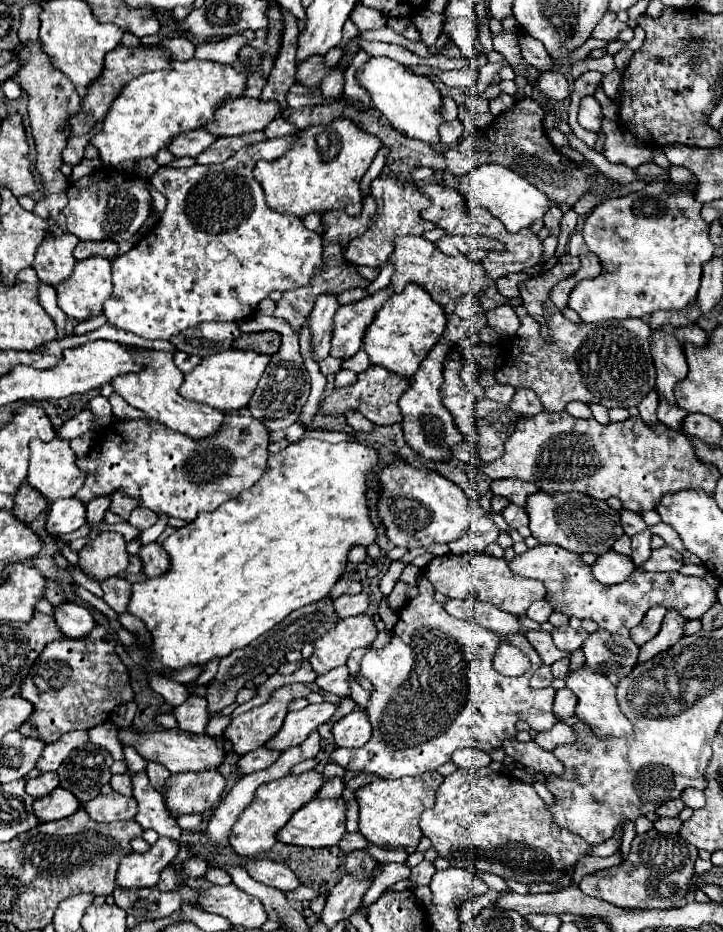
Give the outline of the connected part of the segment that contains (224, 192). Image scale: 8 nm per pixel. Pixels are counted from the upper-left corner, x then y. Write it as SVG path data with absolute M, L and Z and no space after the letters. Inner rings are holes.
M285 136L285 138L275 138L275 140L263 140L263 142L257 142L257 144L249 144L245 148L241 148L239 152L235 152L229 160L225 160L223 164L213 164L213 166L191 166L191 168L159 168L155 172L155 176L151 178L151 184L167 198L167 208L165 212L161 214L159 222L149 230L149 234L133 248L129 250L127 254L119 256L115 262L113 262L113 296L109 296L109 300L105 300L103 304L103 312L107 316L107 322L115 328L121 328L121 330L129 330L137 336L143 336L147 340L169 340L173 334L185 330L185 328L193 328L193 326L199 326L201 322L211 322L211 320L227 320L227 322L237 322L237 320L243 320L245 316L251 316L255 310L257 310L257 304L269 296L271 290L293 290L293 288L299 288L299 286L305 286L311 282L313 274L319 270L321 266L321 254L323 254L323 248L321 248L321 236L317 232L311 232L303 226L303 222L297 218L297 216L285 216L281 212L273 212L273 208L267 208L265 204L265 194L263 194L263 188L261 184L253 178L253 166L257 160L275 160L277 156L283 156L289 146L293 144L293 136ZM211 242L211 254L207 254L207 244Z

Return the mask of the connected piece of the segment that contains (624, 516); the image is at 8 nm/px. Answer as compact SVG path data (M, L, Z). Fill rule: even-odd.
M621 510L621 526L627 536L635 536L637 532L647 528L643 518L637 512L629 512L629 510Z

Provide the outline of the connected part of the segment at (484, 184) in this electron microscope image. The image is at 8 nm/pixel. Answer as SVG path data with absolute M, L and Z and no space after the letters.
M485 164L475 170L471 170L467 176L463 176L459 184L459 194L465 198L467 208L485 208L489 210L497 220L503 222L503 226L509 232L519 232L521 228L529 228L535 220L541 220L549 208L549 198L533 188L525 178L517 176L515 172L509 172L509 168L501 168L499 164Z

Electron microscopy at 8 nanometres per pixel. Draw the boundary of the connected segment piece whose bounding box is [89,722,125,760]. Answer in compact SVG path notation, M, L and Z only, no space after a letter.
M105 722L105 724L99 724L99 726L91 728L89 730L89 740L103 746L113 756L113 760L125 760L123 748L117 740L117 726L113 722Z

